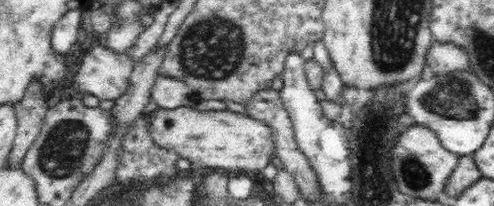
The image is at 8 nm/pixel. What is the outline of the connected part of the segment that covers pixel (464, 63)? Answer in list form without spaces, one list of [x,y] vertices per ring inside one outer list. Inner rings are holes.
[[[436,41],[426,54],[426,64],[436,76],[465,72],[470,68],[469,55],[464,48]]]

